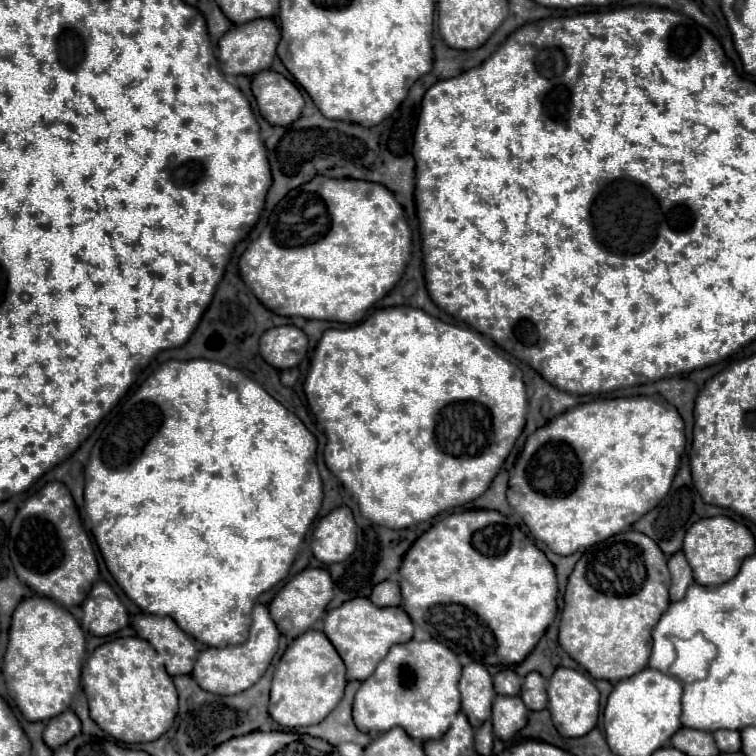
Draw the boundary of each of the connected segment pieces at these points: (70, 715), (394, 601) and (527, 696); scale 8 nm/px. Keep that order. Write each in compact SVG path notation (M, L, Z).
M64 711L56 717L52 717L44 729L44 743L50 749L60 747L60 743L66 743L72 739L72 735L80 733L80 719L74 711Z
M382 581L372 589L370 601L378 607L398 607L402 597L400 597L400 587L396 581Z
M532 671L524 677L524 685L522 685L522 691L520 691L520 697L524 699L526 707L530 711L540 711L546 707L546 679Z

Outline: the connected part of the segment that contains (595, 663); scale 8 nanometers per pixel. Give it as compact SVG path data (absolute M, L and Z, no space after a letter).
M622 531L586 549L568 577L560 647L594 679L616 683L642 671L648 665L652 631L670 603L668 585L666 555L644 533Z

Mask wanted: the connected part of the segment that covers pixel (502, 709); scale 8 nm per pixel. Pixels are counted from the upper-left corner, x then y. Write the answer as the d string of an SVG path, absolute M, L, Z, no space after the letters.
M496 695L492 703L492 725L494 735L502 741L510 741L528 721L528 709L524 707L522 699L508 697L508 695Z

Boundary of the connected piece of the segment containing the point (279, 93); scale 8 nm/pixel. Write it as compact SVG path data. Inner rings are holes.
M272 69L254 75L252 93L256 97L260 115L272 125L294 123L302 113L304 97L298 87Z

